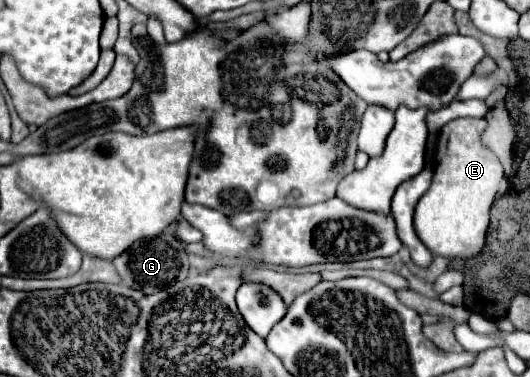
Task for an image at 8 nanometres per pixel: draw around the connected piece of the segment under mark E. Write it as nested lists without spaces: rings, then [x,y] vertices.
[[[457,118],[441,130],[433,182],[415,208],[415,230],[435,256],[469,258],[485,244],[489,210],[503,180],[501,162],[481,144],[485,128],[485,118]]]

